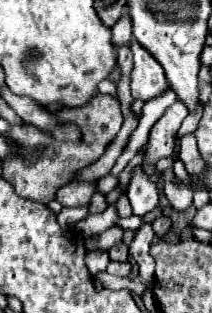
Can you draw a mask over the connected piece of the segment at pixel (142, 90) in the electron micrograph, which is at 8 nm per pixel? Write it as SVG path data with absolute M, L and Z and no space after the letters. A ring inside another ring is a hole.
M136 40L130 42L130 50L134 54L134 70L132 70L132 96L150 100L154 96L160 96L166 88L166 74L158 60L144 48L138 46Z

